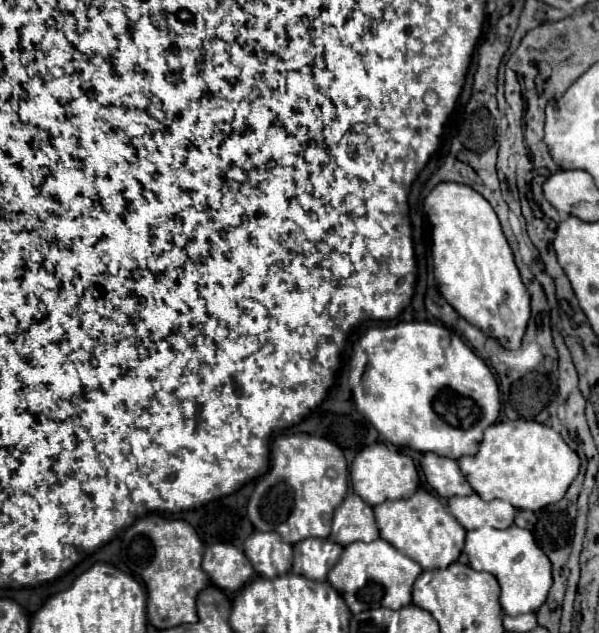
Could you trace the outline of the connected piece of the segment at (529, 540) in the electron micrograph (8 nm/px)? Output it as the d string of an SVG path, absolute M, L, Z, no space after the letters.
M489 524L466 530L463 551L469 556L469 564L473 570L489 572L497 578L501 586L501 608L509 616L535 612L547 598L547 592L553 584L551 580L551 562L543 554L543 550L535 544L535 538L529 530L519 526L509 528L491 528Z

